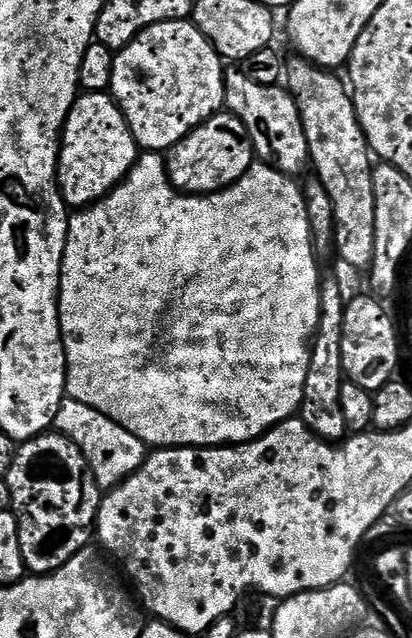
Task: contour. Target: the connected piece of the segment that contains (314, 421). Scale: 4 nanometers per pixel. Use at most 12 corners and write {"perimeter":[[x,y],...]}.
{"perimeter":[[320,288],[320,319],[298,417],[324,442],[349,433],[342,416],[346,297]]}

